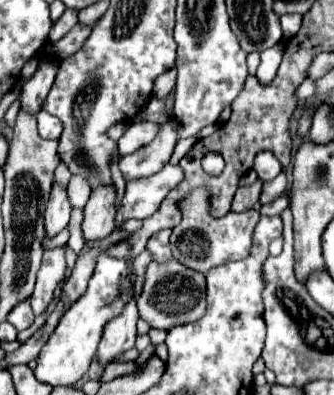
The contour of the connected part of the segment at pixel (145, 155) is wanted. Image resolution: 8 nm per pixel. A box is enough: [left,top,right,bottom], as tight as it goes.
[120,97,178,179]

